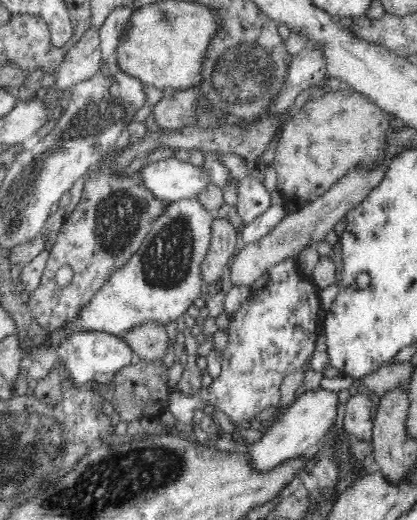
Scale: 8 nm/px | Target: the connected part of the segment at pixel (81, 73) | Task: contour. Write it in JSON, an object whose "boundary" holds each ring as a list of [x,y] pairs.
{"boundary":[[[91,26],[76,44],[70,46],[60,69],[55,74],[55,86],[44,91],[42,99],[47,108],[56,108],[60,97],[69,87],[94,76],[100,69],[101,61],[99,30],[96,26]]]}

